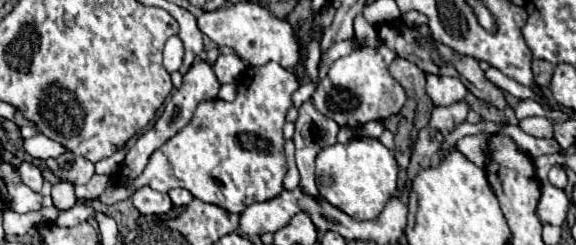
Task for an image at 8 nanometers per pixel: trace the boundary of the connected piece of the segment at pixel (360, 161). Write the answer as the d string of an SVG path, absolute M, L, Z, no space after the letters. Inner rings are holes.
M377 139L335 143L317 155L317 189L337 209L355 219L375 219L395 193L397 161Z

